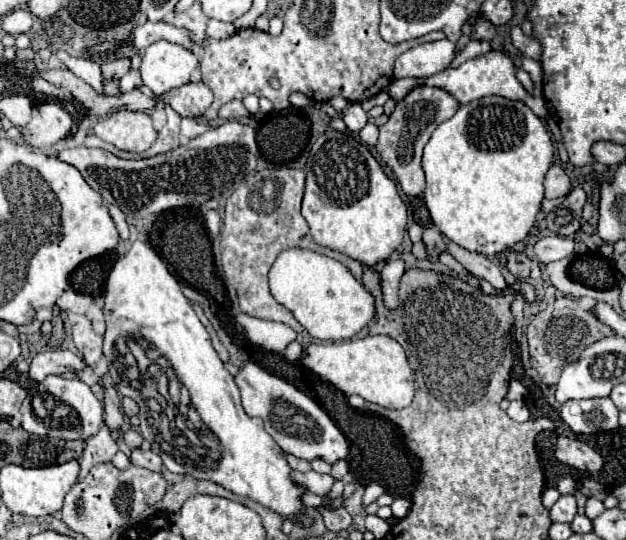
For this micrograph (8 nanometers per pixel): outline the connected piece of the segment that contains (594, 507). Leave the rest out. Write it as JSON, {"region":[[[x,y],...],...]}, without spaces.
{"region":[[[589,498],[587,504],[585,504],[585,514],[587,514],[591,520],[597,518],[603,510],[605,510],[605,506],[603,506],[603,502],[597,500],[597,498]]]}

